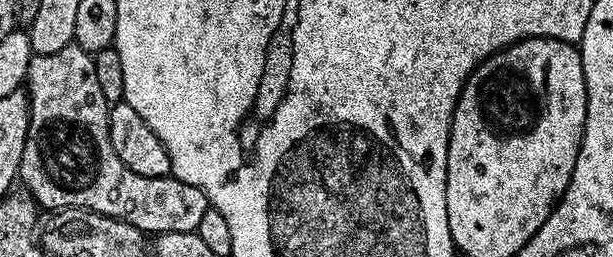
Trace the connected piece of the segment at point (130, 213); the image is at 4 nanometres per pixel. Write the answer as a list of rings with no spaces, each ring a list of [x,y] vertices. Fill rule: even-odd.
[[[74,44],[61,48],[61,52],[34,55],[27,69],[25,89],[31,100],[31,115],[25,152],[21,156],[17,178],[21,186],[23,182],[22,189],[42,209],[44,206],[44,211],[68,210],[70,206],[92,210],[110,218],[125,220],[148,236],[173,232],[190,234],[195,231],[197,224],[201,224],[201,216],[205,216],[209,203],[199,186],[185,184],[174,176],[137,176],[137,172],[125,168],[117,152],[113,152],[107,119],[109,103],[105,96],[101,96],[101,87],[97,85],[97,68],[93,55]]]

